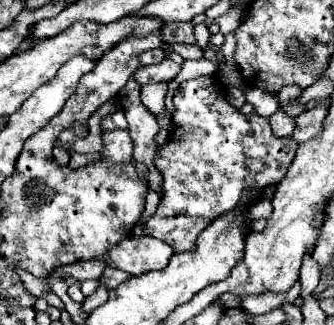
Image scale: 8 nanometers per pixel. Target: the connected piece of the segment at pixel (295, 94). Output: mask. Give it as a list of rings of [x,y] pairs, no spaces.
[[[287,85],[287,87],[283,87],[283,89],[279,91],[279,99],[281,99],[281,103],[287,103],[287,101],[291,101],[291,99],[299,99],[301,93],[303,93],[301,87]]]

